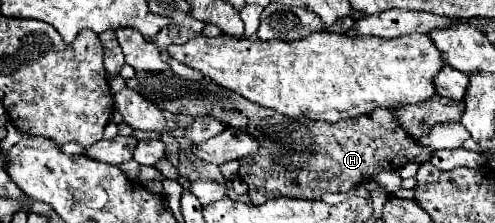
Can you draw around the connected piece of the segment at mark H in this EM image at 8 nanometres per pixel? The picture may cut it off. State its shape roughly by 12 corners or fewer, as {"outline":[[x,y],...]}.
{"outline":[[136,72],[172,114],[216,116],[262,150],[240,160],[254,206],[318,200],[434,154],[378,108],[318,124],[210,80]]}

